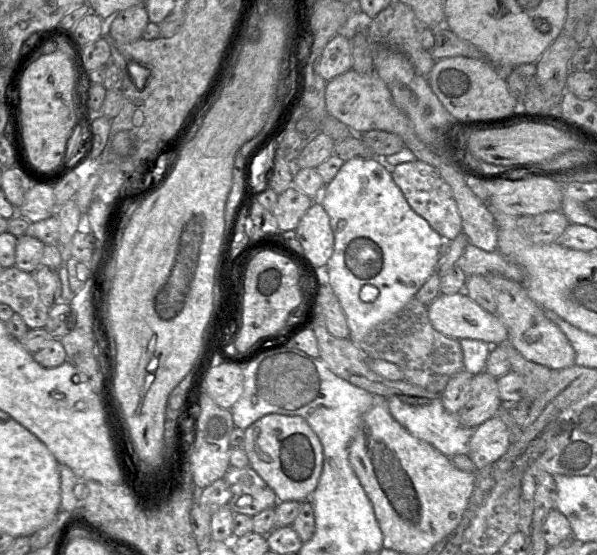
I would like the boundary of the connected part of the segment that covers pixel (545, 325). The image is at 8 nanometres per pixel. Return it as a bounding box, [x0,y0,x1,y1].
[485,276,575,370]

